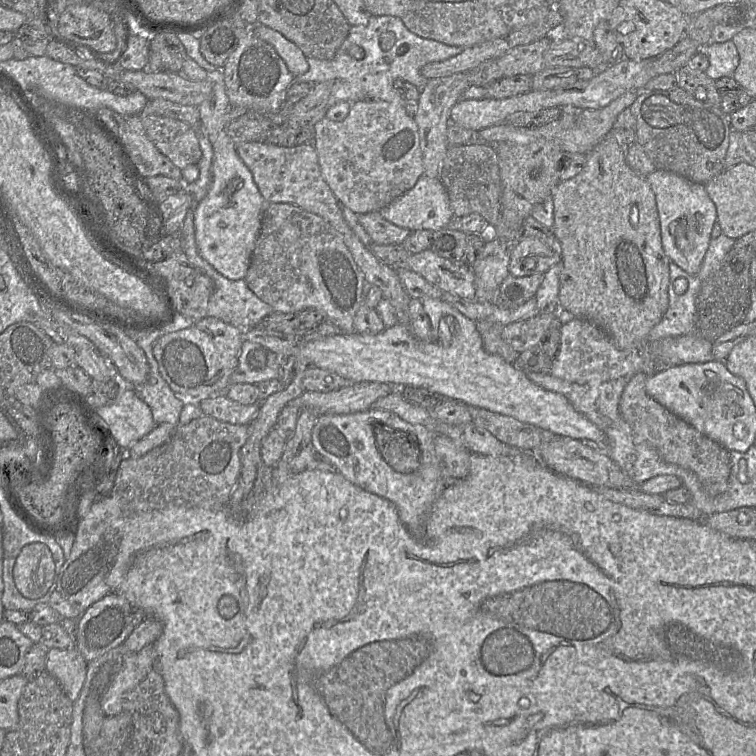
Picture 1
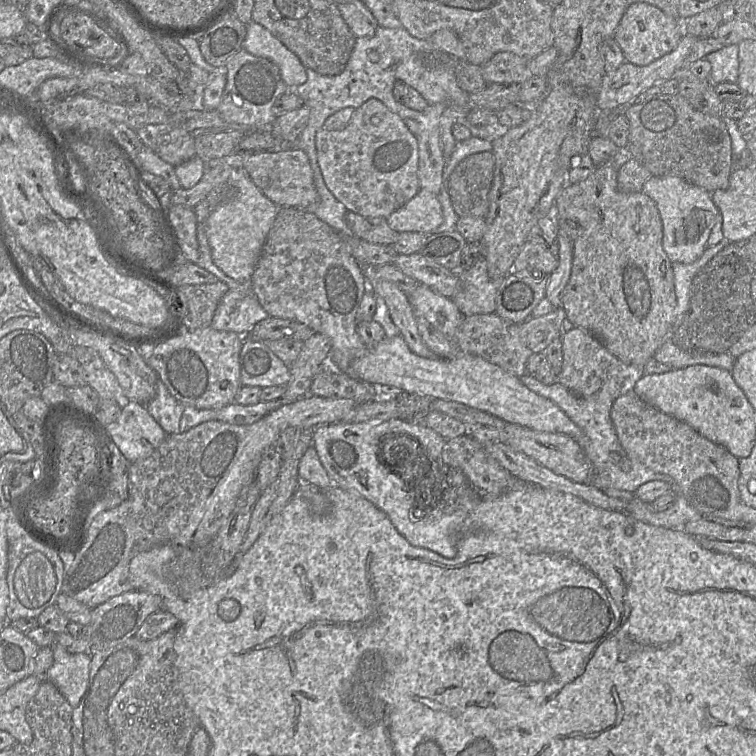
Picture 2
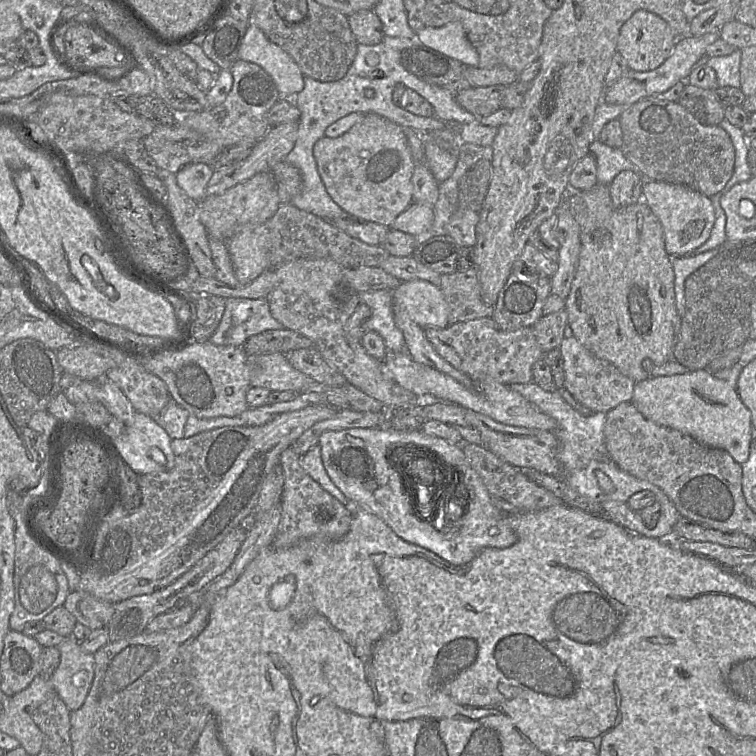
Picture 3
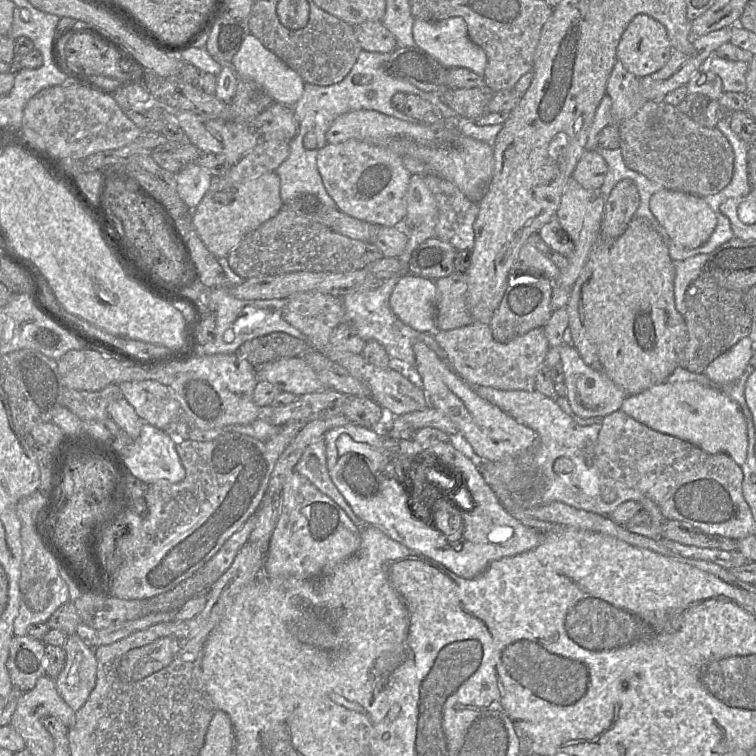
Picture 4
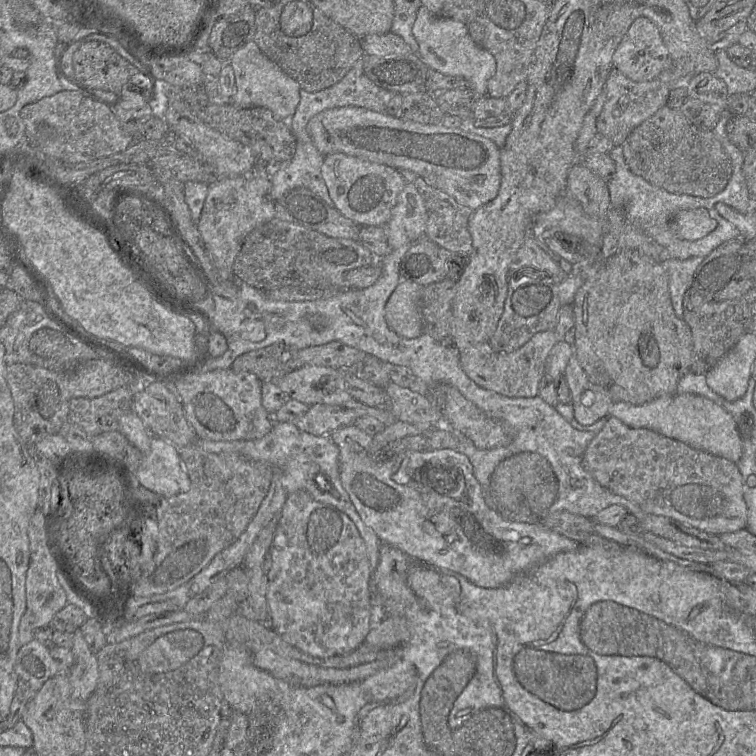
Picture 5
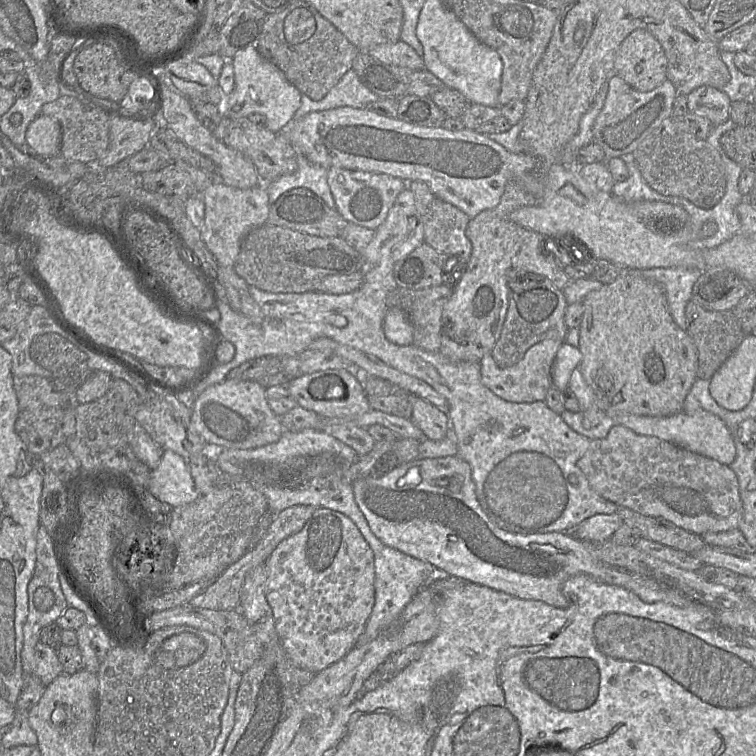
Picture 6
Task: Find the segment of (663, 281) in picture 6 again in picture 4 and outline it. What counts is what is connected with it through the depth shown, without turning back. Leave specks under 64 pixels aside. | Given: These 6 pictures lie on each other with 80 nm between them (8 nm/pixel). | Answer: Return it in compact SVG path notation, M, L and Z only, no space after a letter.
M698 254L685 260L672 262L675 269L674 303L676 310L682 316L685 314L685 291L688 285L701 275L708 257L708 254Z

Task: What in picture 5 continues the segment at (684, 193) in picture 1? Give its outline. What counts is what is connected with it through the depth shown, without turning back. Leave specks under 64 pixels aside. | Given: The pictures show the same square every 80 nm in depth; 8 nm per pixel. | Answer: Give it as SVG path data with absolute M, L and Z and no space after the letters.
M705 208L681 210L671 221L675 234L682 240L696 241L715 230L717 222Z

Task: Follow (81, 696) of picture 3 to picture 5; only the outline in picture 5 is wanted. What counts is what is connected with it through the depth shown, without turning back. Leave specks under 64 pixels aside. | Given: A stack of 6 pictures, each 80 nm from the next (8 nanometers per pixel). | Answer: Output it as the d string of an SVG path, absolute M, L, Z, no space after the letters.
M79 628L73 633L71 647L74 663L68 672L72 697L87 702L99 679L99 665L96 654L89 648Z

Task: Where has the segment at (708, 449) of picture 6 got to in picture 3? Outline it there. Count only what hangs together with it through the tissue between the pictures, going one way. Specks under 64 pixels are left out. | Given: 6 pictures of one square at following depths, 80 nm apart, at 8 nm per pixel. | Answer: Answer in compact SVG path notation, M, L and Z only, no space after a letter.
M707 369L649 377L637 382L631 403L655 424L678 430L707 447L725 450L740 465L749 458L752 442L751 412L735 388L715 378Z

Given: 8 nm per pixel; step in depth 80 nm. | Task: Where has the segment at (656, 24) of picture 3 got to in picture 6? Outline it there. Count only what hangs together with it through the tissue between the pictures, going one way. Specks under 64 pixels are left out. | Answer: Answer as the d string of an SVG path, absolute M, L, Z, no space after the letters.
M645 29L630 33L618 48L613 74L639 92L649 92L667 79L667 58L658 40Z

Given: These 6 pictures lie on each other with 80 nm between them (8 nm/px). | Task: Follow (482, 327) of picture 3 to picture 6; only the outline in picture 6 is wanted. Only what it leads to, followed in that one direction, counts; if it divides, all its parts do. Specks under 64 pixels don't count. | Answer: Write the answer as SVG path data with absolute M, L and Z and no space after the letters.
M546 339L531 346L523 358L513 366L499 367L492 354L486 354L480 361L481 382L495 395L508 402L531 403L545 401L546 393L552 386L551 368L562 342Z

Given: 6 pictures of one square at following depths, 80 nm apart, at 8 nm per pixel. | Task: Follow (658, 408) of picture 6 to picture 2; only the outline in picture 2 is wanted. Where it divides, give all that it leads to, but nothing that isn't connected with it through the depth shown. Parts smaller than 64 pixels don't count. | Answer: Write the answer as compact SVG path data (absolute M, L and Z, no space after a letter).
M611 164L596 167L593 173L583 181L567 183L555 200L558 209L559 228L566 233L573 246L573 261L569 281L564 289L560 306L566 314L566 319L573 327L579 327L597 338L603 346L617 359L627 365L645 366L649 359L667 340L671 340L674 324L674 309L676 295L672 262L662 246L662 222L654 201L644 192L624 193L617 186L618 169Z

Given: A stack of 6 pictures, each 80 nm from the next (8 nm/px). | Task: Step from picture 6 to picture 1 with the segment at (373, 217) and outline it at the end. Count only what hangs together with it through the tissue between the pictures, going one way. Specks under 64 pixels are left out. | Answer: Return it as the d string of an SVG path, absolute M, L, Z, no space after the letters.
M381 100L351 103L350 112L343 121L332 121L325 116L314 125L313 144L325 182L340 204L357 215L379 212L413 188L424 174L418 126L406 109L396 103Z

